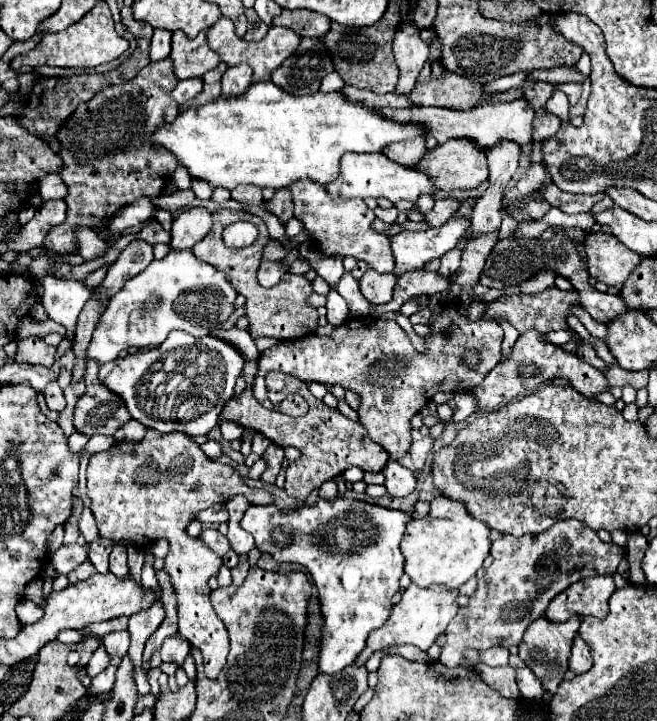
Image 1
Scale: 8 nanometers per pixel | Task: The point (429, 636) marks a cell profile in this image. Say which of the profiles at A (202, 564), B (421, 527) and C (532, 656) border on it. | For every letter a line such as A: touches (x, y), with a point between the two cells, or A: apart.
A: apart
B: touches (433, 585)
C: apart

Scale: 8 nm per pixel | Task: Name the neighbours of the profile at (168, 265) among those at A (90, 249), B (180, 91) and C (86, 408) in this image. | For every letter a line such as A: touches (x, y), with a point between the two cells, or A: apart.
A: apart
B: apart
C: touches (95, 360)

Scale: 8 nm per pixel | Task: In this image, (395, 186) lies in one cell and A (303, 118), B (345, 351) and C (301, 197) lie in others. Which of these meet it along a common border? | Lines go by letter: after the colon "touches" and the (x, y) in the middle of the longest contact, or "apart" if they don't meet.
A: touches (347, 153)
B: apart
C: touches (340, 195)

